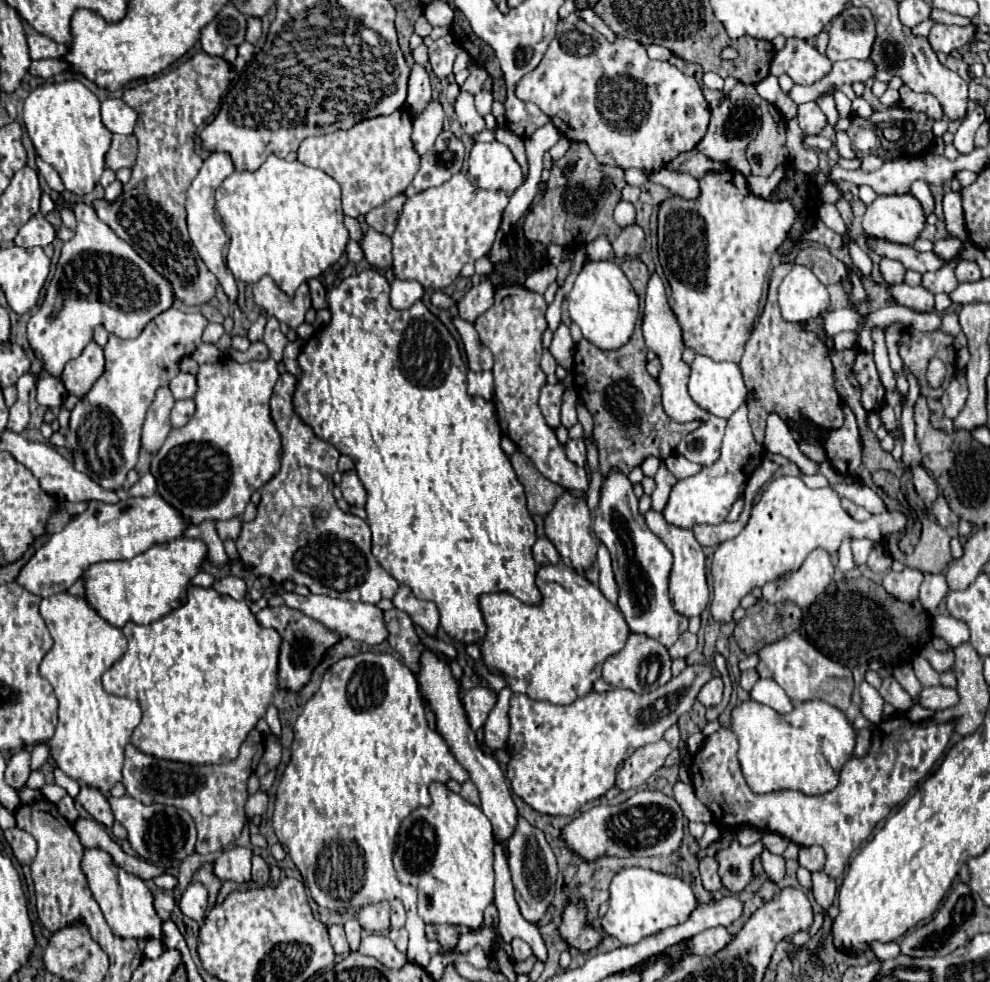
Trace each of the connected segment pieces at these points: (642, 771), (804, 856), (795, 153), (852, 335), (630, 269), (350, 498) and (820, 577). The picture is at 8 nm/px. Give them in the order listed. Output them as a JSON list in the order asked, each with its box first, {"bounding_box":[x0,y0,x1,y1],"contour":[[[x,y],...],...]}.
[{"bounding_box":[616,726,680,790],"contour":[[[672,726],[670,730],[666,730],[662,740],[642,746],[624,762],[624,766],[616,776],[616,786],[620,790],[642,786],[664,764],[666,756],[678,746],[680,746],[680,732],[678,726]]]},{"bounding_box":[798,846,826,872],"contour":[[[800,846],[800,852],[798,852],[798,862],[800,866],[808,868],[810,872],[816,872],[816,870],[822,870],[824,868],[824,860],[826,860],[826,854],[820,846]]]},{"bounding_box":[786,120,818,174],"contour":[[[796,120],[788,122],[786,148],[790,150],[790,160],[792,160],[792,164],[794,164],[798,170],[810,174],[810,172],[814,172],[814,170],[818,168],[818,158],[816,158],[816,154],[814,154],[812,150],[808,150],[808,148],[802,144],[802,136],[804,136],[804,132],[798,128],[798,122],[796,122]]]},{"bounding_box":[832,332,858,352],"contour":[[[840,332],[832,338],[832,344],[834,344],[834,352],[836,350],[858,348],[858,334],[856,332]]]},{"bounding_box":[620,258,650,308],"contour":[[[630,258],[630,260],[624,260],[620,264],[622,272],[626,274],[626,278],[630,280],[634,292],[638,294],[640,298],[640,308],[644,306],[644,292],[646,292],[646,282],[650,278],[650,272],[646,268],[646,264],[640,260],[640,258]]]},{"bounding_box":[340,470,366,508],"contour":[[[352,470],[352,472],[346,472],[346,474],[342,476],[340,488],[342,488],[344,500],[346,500],[350,506],[364,508],[364,504],[366,504],[366,490],[364,490],[364,486],[362,486],[362,482],[360,482],[360,478],[356,476],[354,470]]]},{"bounding_box":[762,548,832,610],"contour":[[[818,548],[806,558],[800,570],[766,584],[762,588],[762,598],[772,604],[796,602],[796,606],[806,610],[826,590],[832,576],[832,558],[826,550]]]}]

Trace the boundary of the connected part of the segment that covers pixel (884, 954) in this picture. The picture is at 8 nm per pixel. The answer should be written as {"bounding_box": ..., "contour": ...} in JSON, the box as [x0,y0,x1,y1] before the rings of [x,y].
{"bounding_box":[870,942,901,960],"contour":[[[872,942],[870,944],[870,950],[876,954],[878,960],[890,960],[890,958],[896,958],[901,952],[900,947],[896,942],[888,942],[888,944],[882,944],[882,942]]]}

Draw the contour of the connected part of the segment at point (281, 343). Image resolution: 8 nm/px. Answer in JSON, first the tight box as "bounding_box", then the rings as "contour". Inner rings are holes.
{"bounding_box":[264,318,288,362],"contour":[[[270,318],[266,324],[266,332],[264,332],[264,344],[270,350],[270,356],[280,362],[282,360],[282,352],[288,344],[288,338],[280,332],[280,322],[276,318]]]}

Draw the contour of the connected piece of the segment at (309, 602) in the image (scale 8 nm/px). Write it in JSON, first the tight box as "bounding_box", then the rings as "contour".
{"bounding_box":[278,586,388,646],"contour":[[[278,586],[278,594],[284,598],[286,606],[304,612],[306,616],[322,622],[330,630],[336,630],[342,636],[348,636],[352,640],[360,640],[360,642],[366,642],[370,646],[376,646],[376,644],[382,644],[388,638],[388,630],[386,630],[386,624],[384,624],[384,618],[382,618],[384,612],[374,604],[336,600],[336,598],[330,598],[330,596],[314,596],[314,594],[310,594],[310,598],[304,598],[304,596],[298,596],[294,592],[282,592],[280,586]]]}

